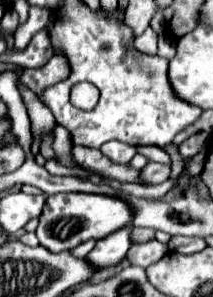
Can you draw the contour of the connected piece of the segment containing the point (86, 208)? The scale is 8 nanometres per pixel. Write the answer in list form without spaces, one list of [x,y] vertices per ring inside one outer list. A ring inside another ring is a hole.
[[[59,193],[59,195],[47,197],[43,213],[39,215],[39,225],[37,225],[35,235],[41,247],[53,253],[59,253],[65,249],[73,249],[87,239],[107,237],[109,233],[129,223],[131,223],[131,211],[121,199],[89,195],[89,193]]]

